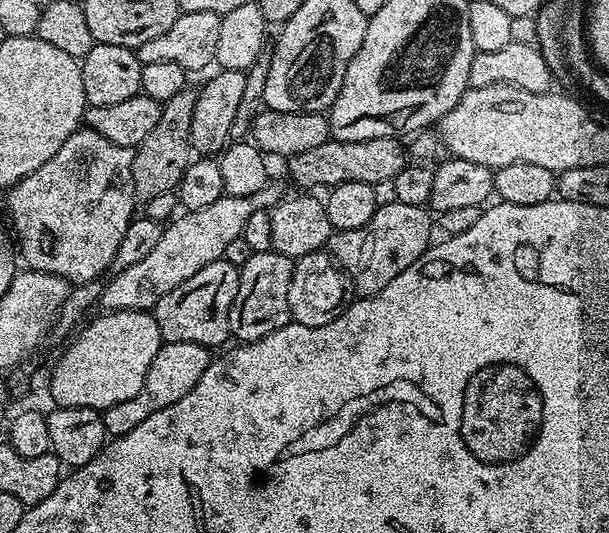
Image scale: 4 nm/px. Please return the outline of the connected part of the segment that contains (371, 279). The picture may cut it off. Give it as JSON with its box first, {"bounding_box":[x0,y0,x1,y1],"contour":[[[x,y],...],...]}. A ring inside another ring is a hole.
{"bounding_box":[328,202,432,296],"contour":[[[399,202],[384,204],[378,208],[372,216],[372,220],[368,220],[368,224],[364,224],[364,228],[339,230],[331,234],[328,250],[334,261],[350,277],[355,291],[359,295],[369,296],[380,292],[380,288],[384,288],[384,284],[396,280],[396,276],[400,276],[400,272],[404,272],[404,268],[408,268],[408,264],[420,260],[422,253],[430,249],[432,245],[430,222],[432,226],[432,214],[426,206],[413,206],[412,204],[400,204]]]}

